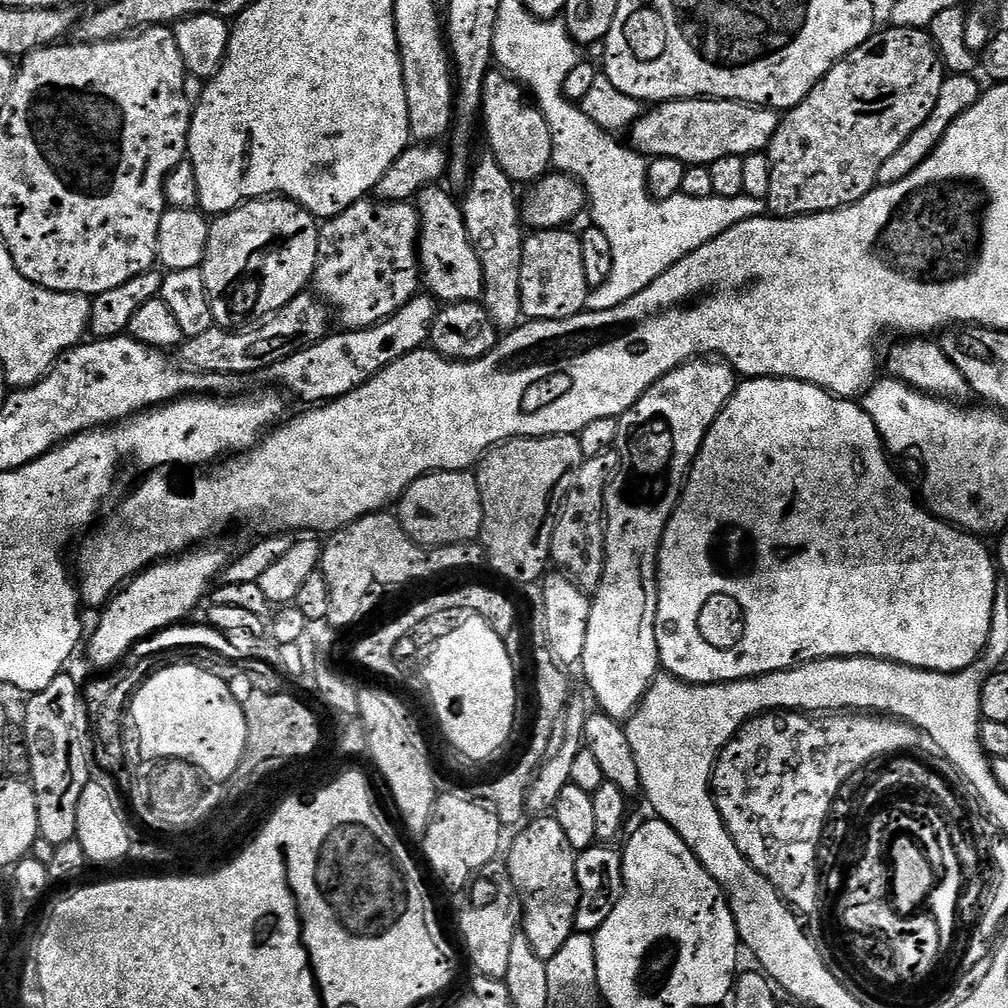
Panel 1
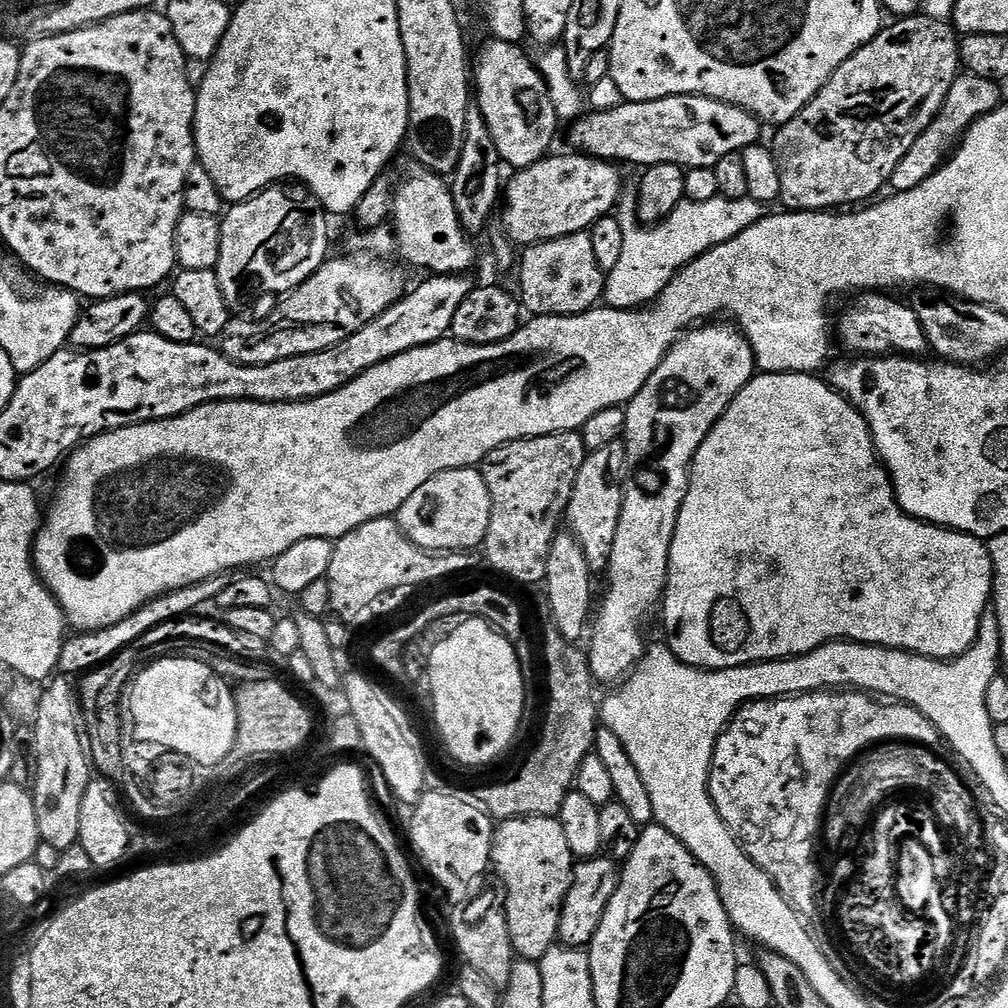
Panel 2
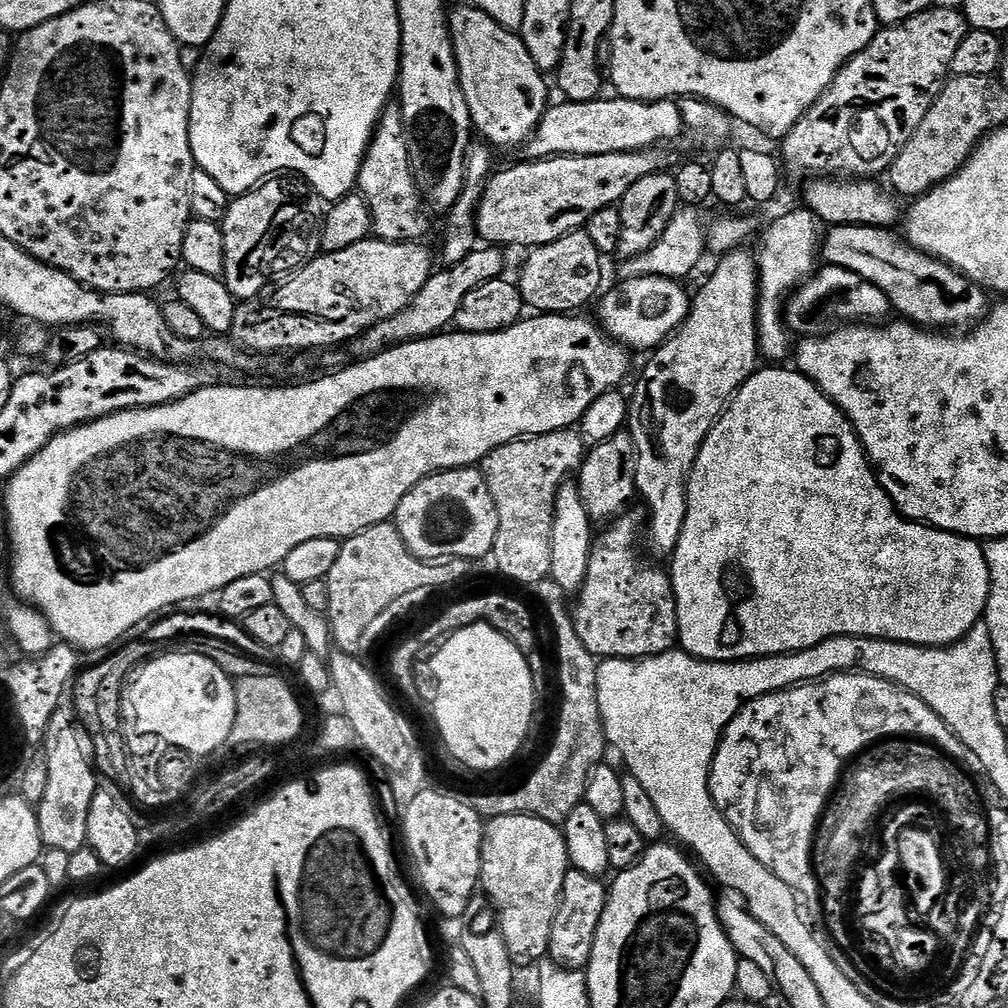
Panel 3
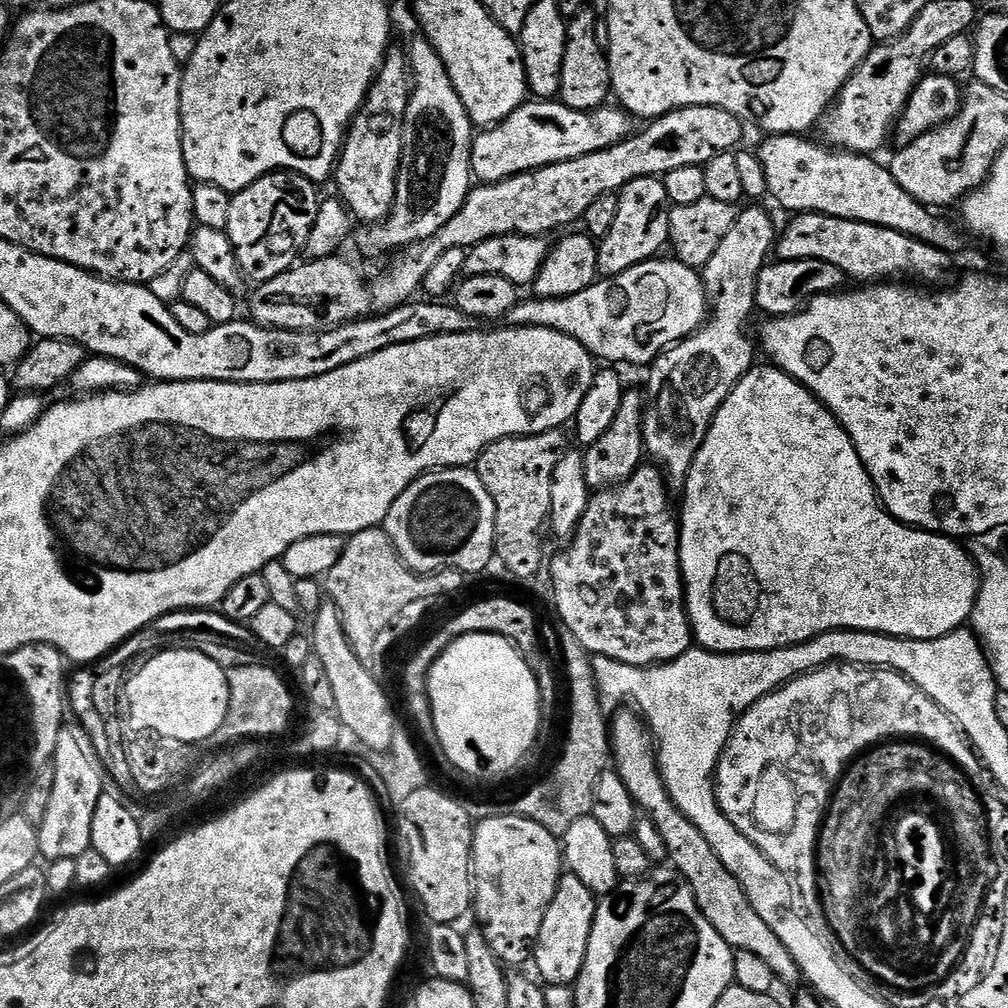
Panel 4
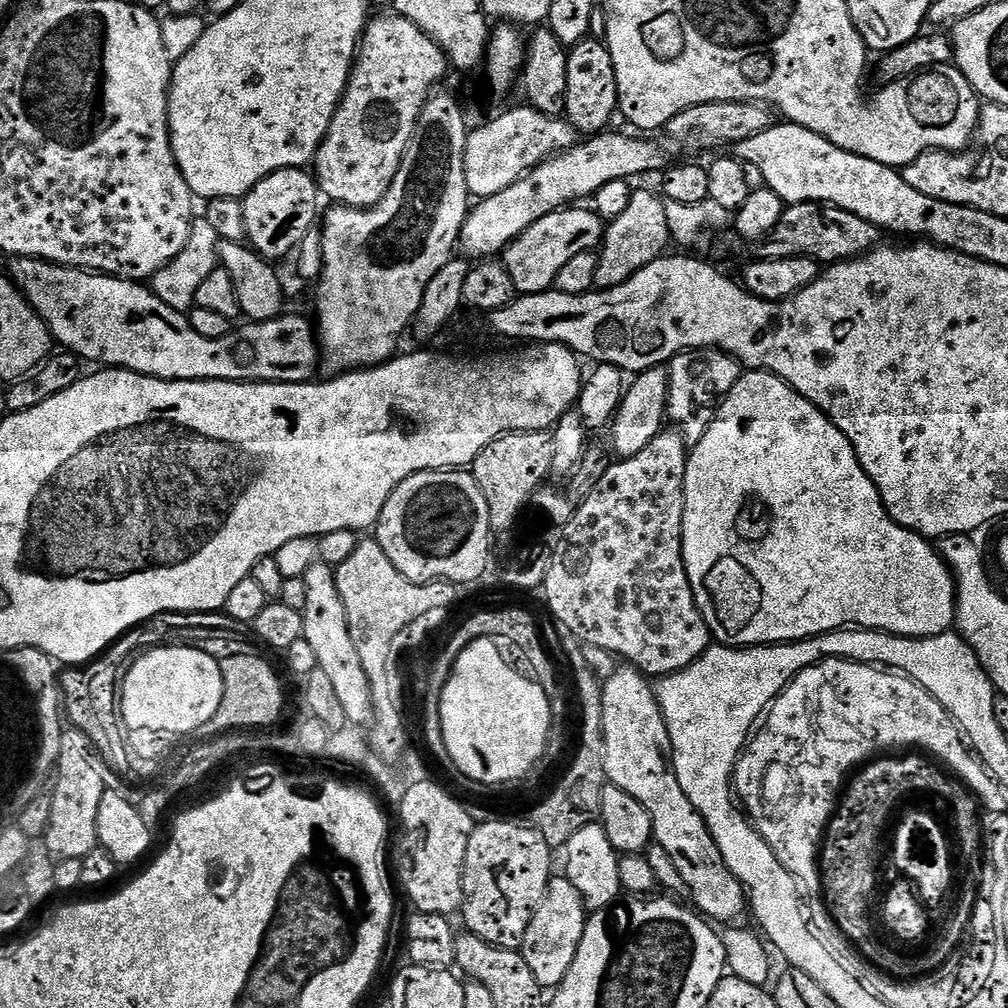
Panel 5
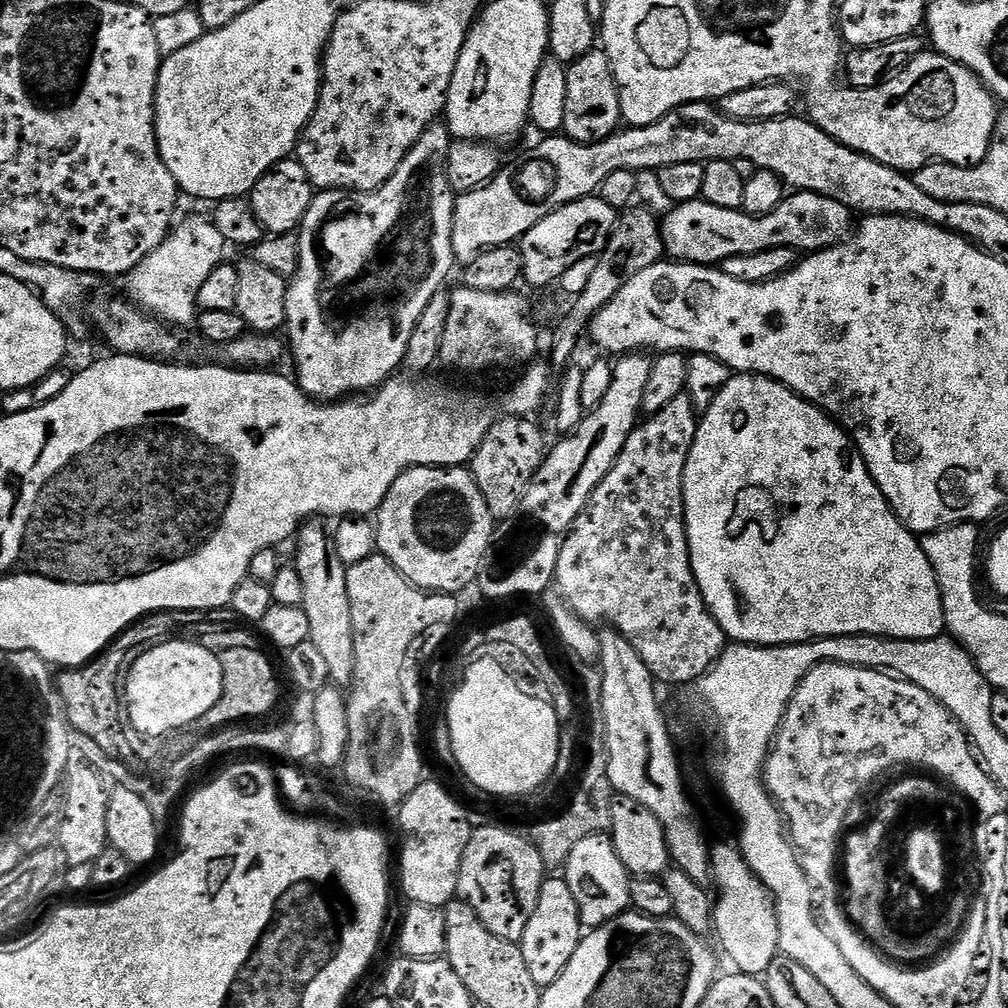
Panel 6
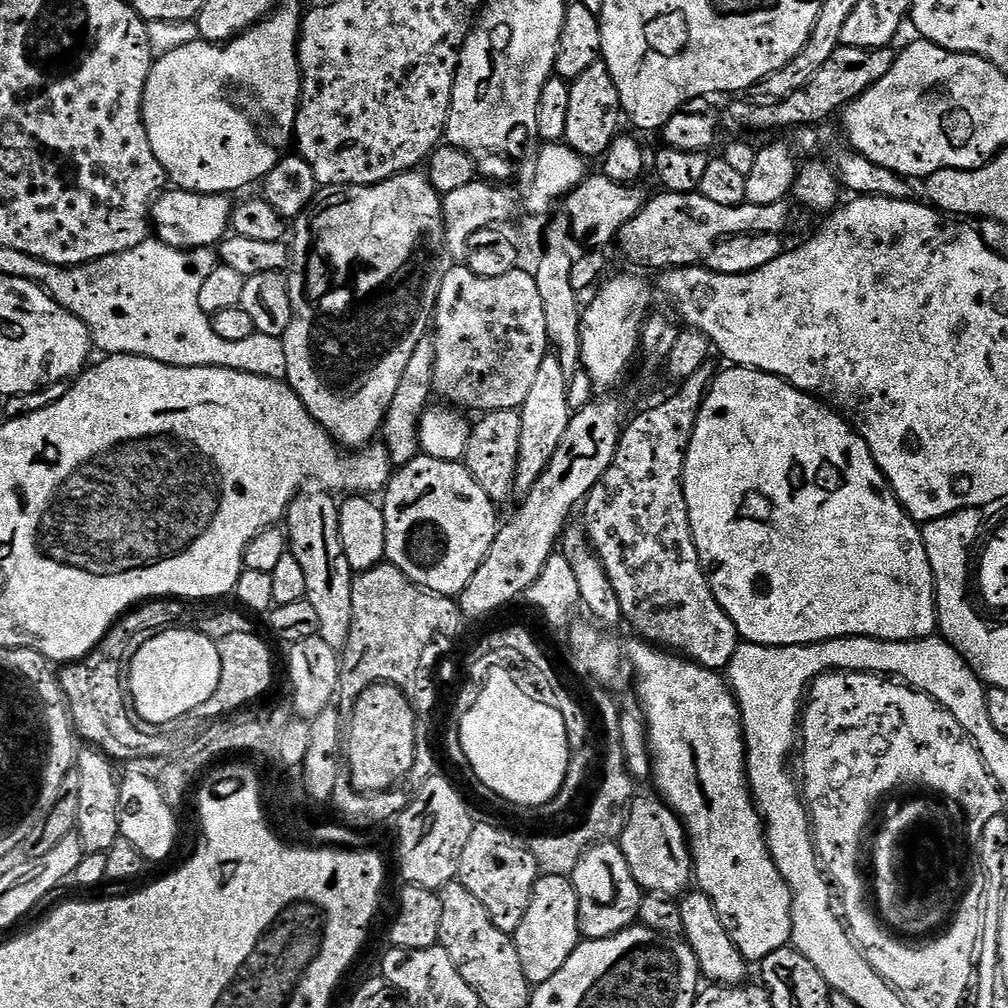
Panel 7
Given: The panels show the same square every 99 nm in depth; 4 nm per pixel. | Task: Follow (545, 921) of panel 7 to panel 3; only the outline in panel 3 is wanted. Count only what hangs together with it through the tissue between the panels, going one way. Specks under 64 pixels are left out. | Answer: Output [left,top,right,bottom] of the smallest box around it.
[548,867,608,969]

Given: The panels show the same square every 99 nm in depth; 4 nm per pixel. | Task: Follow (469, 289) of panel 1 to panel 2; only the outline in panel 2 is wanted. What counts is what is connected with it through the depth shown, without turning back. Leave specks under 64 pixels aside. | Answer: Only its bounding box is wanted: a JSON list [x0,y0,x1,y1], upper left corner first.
[390,166,472,276]

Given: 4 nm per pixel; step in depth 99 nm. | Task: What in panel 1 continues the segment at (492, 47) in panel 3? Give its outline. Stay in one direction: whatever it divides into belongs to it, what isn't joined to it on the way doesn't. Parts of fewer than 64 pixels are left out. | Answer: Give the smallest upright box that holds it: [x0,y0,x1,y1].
[482,70,552,185]

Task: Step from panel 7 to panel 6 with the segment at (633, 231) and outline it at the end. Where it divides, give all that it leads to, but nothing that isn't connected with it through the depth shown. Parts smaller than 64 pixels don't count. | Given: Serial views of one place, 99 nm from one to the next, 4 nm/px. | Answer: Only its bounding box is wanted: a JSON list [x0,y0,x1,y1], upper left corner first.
[660,190,852,266]

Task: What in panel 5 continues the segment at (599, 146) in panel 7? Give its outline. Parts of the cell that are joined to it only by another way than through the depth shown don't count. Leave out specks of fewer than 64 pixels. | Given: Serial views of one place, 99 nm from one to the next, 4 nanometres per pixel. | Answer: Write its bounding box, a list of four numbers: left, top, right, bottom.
[564,39,618,134]

